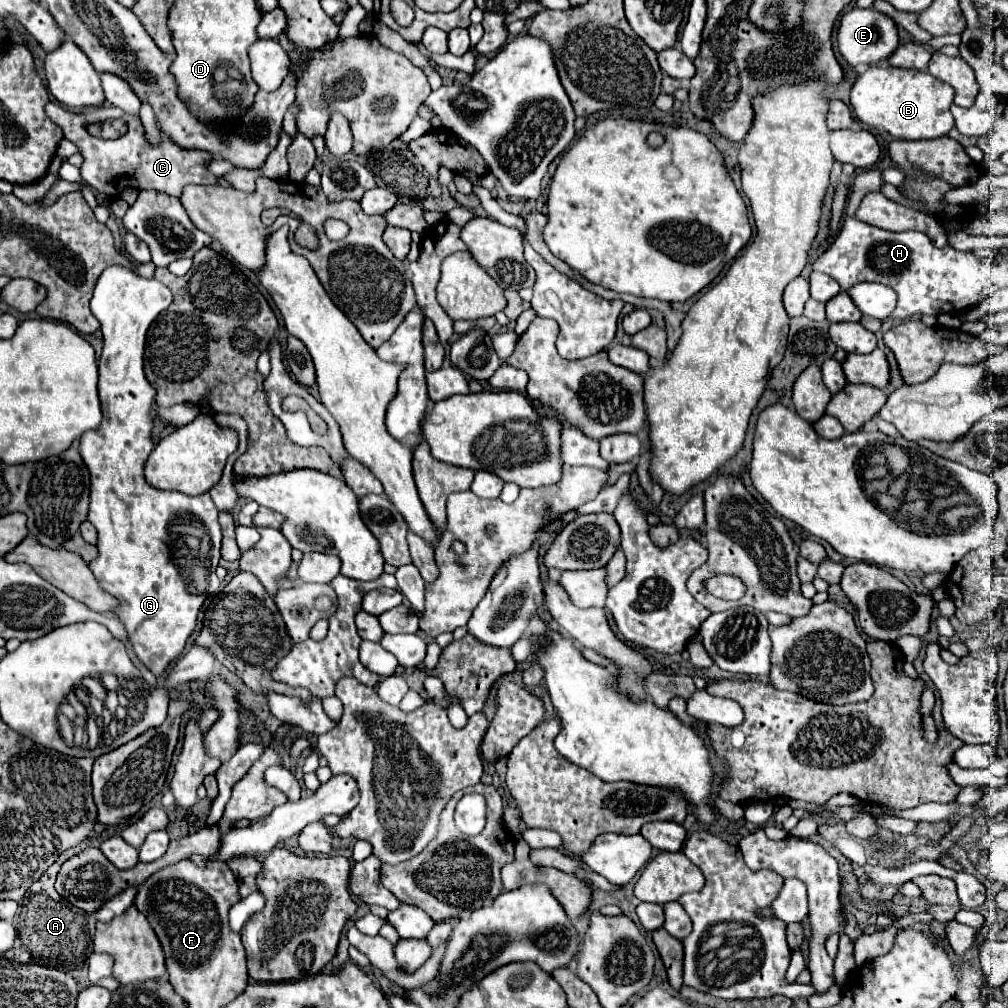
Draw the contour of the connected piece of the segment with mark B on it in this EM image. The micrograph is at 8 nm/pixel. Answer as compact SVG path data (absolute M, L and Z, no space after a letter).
M870 66L858 76L850 92L850 104L862 124L884 128L894 138L905 140L946 136L954 126L954 118L950 114L952 100L952 86L940 82L932 74L892 66Z

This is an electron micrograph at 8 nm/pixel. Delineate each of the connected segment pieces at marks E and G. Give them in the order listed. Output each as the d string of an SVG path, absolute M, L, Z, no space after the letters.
M852 8L850 12L846 12L840 20L840 28L838 28L838 48L840 48L840 54L846 58L846 62L850 66L856 66L856 64L876 64L884 58L888 58L896 48L898 48L898 28L896 28L896 22L874 10L874 8L868 8L868 10L862 10L862 8Z
M114 264L100 274L90 306L102 324L100 330L104 340L104 350L98 362L102 424L96 430L84 432L80 438L80 454L92 478L88 520L98 530L98 558L90 562L90 568L100 580L102 588L116 596L118 606L112 610L112 614L124 624L134 654L154 676L162 676L170 662L182 654L190 634L196 628L198 610L208 596L220 590L216 566L220 562L222 534L218 524L218 510L210 494L186 496L178 492L164 492L152 488L144 480L144 462L154 448L150 440L150 428L152 418L156 418L152 412L156 390L144 376L144 344L152 320L170 304L172 292L162 282L154 278L142 278L128 266Z

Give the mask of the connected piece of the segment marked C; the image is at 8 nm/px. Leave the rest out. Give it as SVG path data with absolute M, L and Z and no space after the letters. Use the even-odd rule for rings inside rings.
M50 102L46 106L46 114L50 116L52 122L56 122L64 130L64 138L70 140L72 144L76 144L80 154L84 156L84 162L80 166L82 180L108 200L116 198L124 188L156 190L156 192L164 192L168 196L180 198L182 188L186 184L218 184L220 182L220 178L208 170L208 162L214 158L210 152L182 148L166 136L162 138L162 142L158 146L152 146L146 140L146 130L144 130L140 118L134 114L124 114L124 110L116 110L116 106L70 110L58 102ZM110 118L126 120L128 134L118 140L104 140L104 138L90 136L84 130L84 124L88 124L88 122L102 122L102 120L110 120Z

